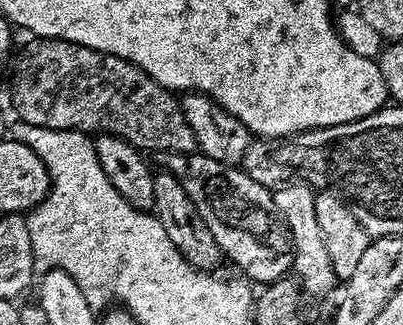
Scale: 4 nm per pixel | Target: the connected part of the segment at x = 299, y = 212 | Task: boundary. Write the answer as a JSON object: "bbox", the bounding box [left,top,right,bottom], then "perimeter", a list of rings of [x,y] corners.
{"bbox":[272,180,338,295],"perimeter":[[[293,180],[272,190],[274,204],[278,204],[278,212],[284,218],[292,234],[292,270],[300,289],[305,295],[328,294],[338,285],[334,272],[334,264],[330,264],[330,252],[326,249],[326,240],[322,240],[322,227],[318,225],[318,212],[314,212],[314,200],[317,191],[311,186]]]}

